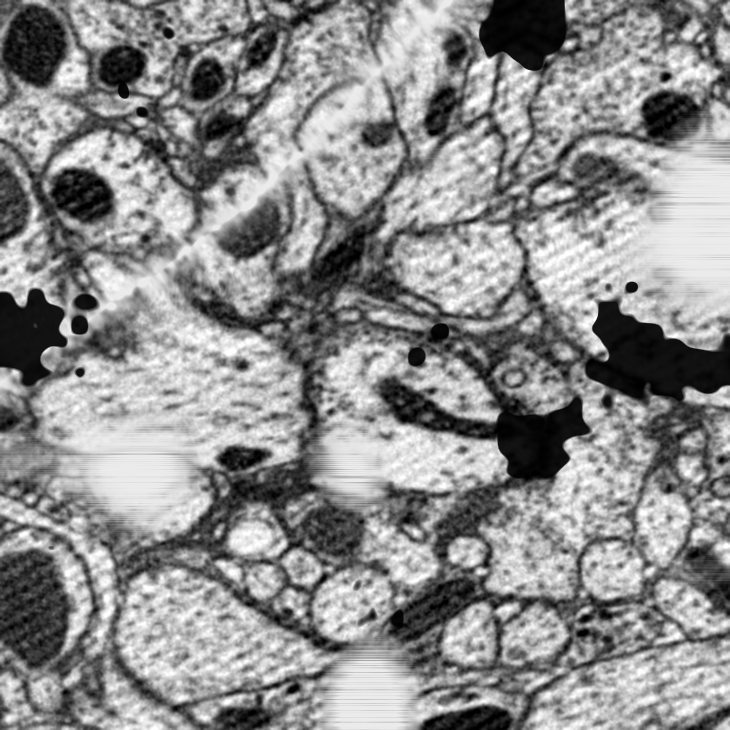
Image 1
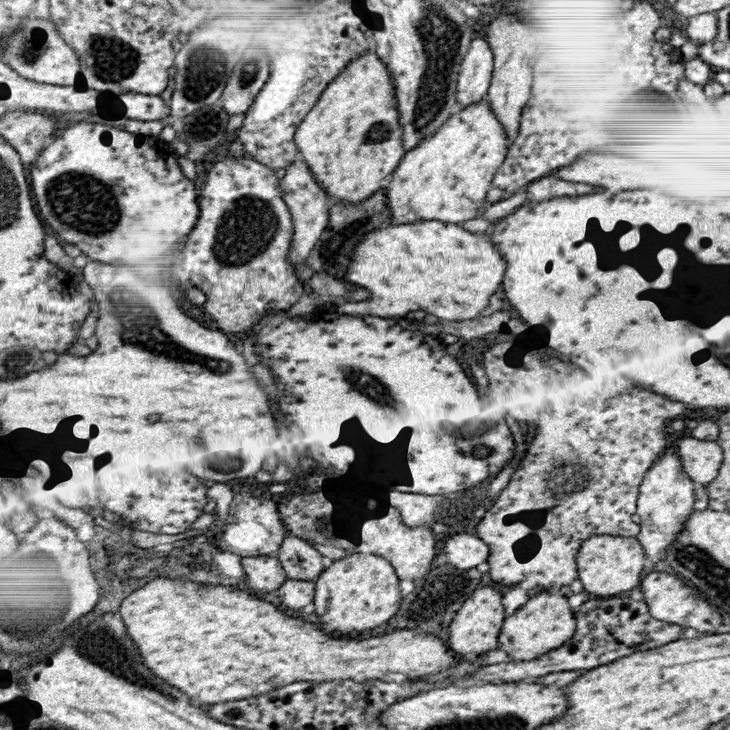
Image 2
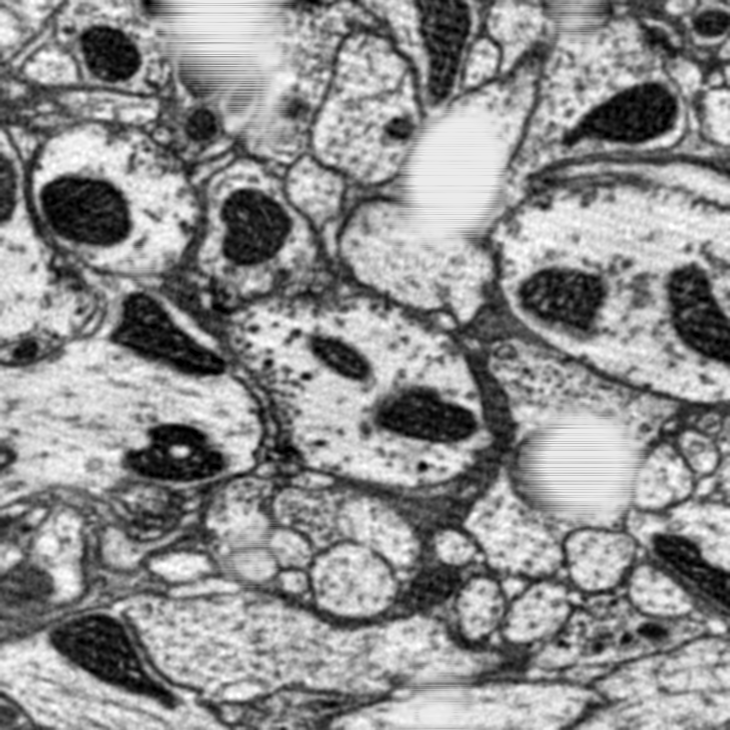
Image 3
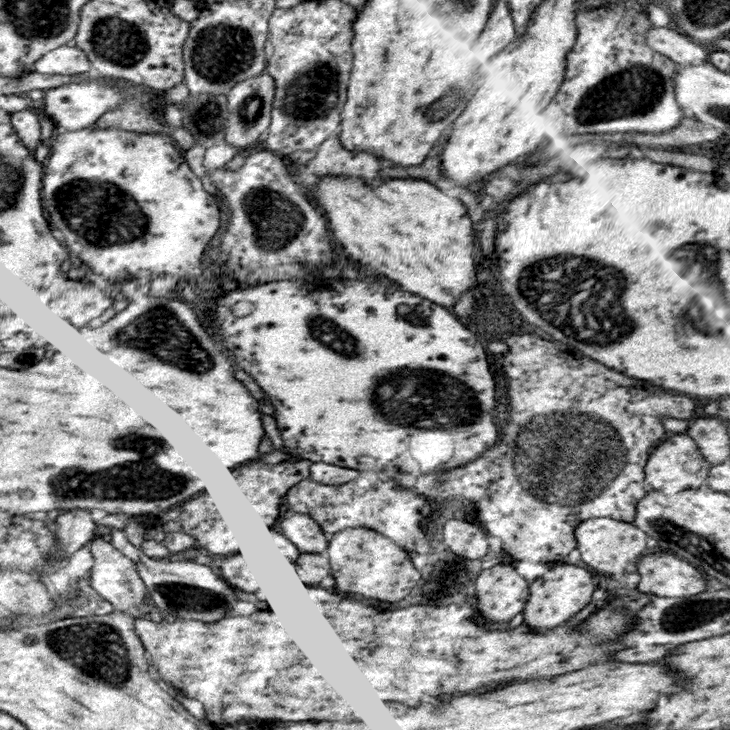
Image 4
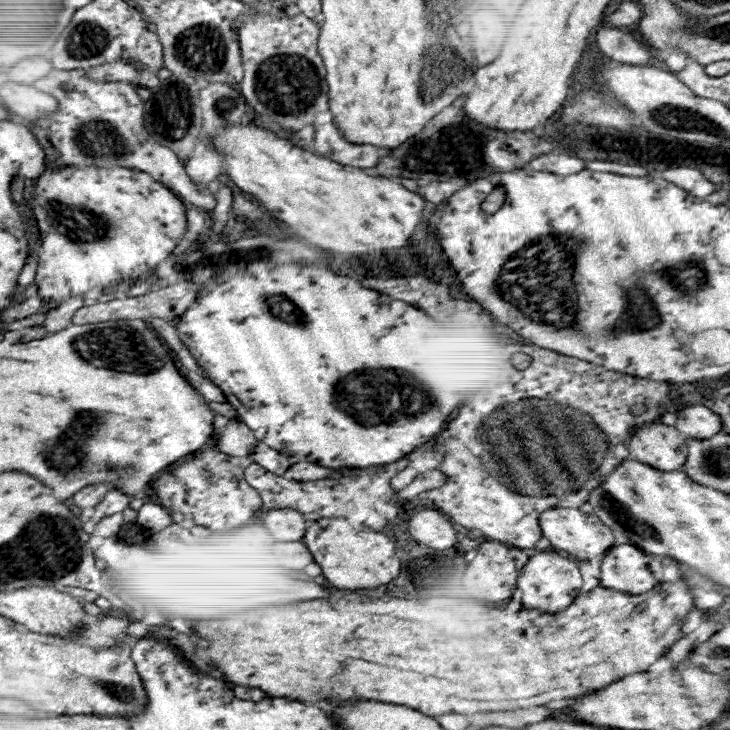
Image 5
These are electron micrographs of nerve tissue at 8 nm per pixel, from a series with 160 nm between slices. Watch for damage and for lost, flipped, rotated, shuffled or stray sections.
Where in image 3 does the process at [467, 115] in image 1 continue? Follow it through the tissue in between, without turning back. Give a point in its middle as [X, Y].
[482, 64]

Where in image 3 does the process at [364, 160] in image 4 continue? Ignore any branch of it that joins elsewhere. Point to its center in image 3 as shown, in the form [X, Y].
[318, 193]

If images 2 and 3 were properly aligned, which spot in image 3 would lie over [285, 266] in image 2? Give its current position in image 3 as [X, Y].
[291, 265]

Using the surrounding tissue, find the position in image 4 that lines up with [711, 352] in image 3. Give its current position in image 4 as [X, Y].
[729, 346]

